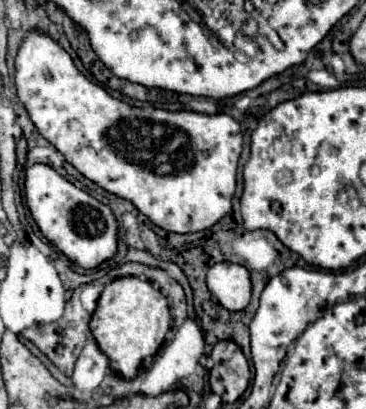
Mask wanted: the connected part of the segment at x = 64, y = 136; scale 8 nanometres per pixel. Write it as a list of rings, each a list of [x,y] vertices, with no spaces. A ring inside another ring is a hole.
[[[30,30],[20,48],[18,48],[18,54],[16,54],[16,92],[18,92],[18,98],[20,102],[24,104],[30,120],[34,122],[34,126],[38,128],[38,132],[48,140],[52,142],[66,158],[68,164],[72,164],[80,174],[84,174],[88,180],[92,180],[94,184],[98,184],[100,188],[124,198],[124,200],[130,200],[144,216],[148,216],[156,226],[168,230],[168,232],[180,232],[180,234],[186,234],[186,232],[200,232],[200,230],[208,230],[210,226],[214,226],[222,216],[226,216],[232,208],[232,196],[236,192],[236,172],[238,172],[238,158],[240,158],[240,152],[242,152],[242,140],[240,138],[240,124],[228,116],[228,114],[198,114],[198,112],[190,112],[190,110],[178,110],[178,112],[168,112],[168,110],[162,110],[162,108],[134,108],[122,100],[116,100],[112,98],[102,86],[98,84],[92,84],[84,74],[80,74],[80,70],[74,66],[74,60],[72,56],[58,44],[50,38],[50,34],[46,32],[40,32],[40,30]]]

